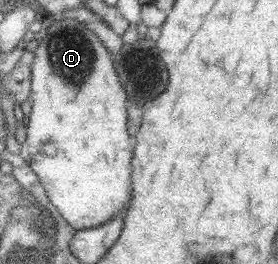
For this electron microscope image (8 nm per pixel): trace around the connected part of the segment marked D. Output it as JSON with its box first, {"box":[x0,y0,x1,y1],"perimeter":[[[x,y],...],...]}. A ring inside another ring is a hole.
{"box":[21,18,136,230],"perimeter":[[[48,18],[47,25],[48,36],[37,49],[33,69],[33,113],[28,121],[28,138],[22,145],[21,154],[39,176],[53,205],[77,230],[102,227],[125,213],[135,196],[136,148],[132,147],[128,117],[131,101],[110,49],[96,32],[80,23],[80,19]],[[48,143],[55,145],[57,154],[44,154]]]}

